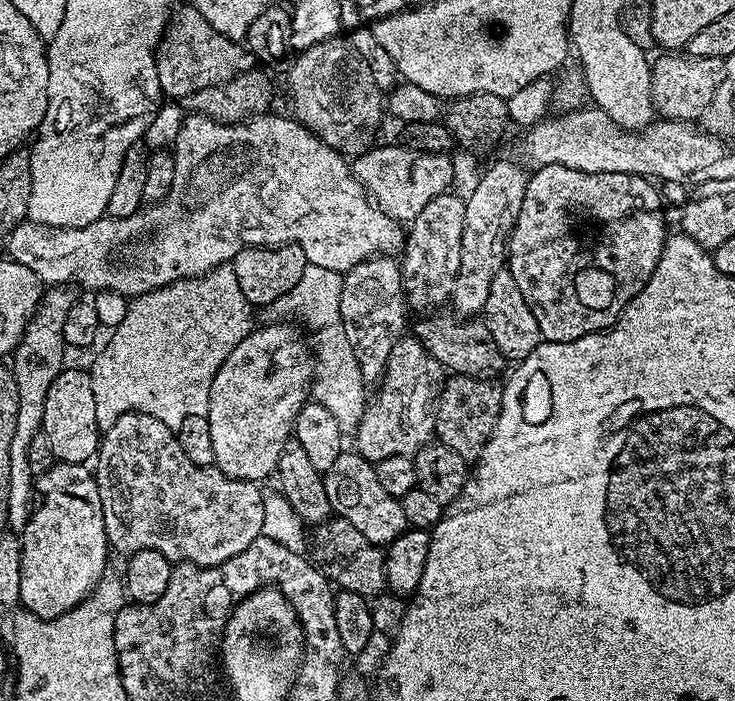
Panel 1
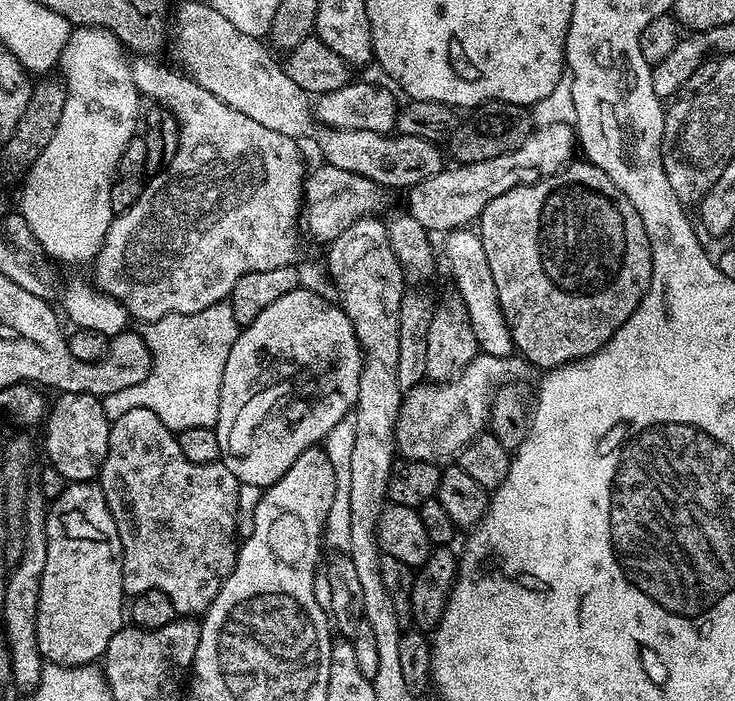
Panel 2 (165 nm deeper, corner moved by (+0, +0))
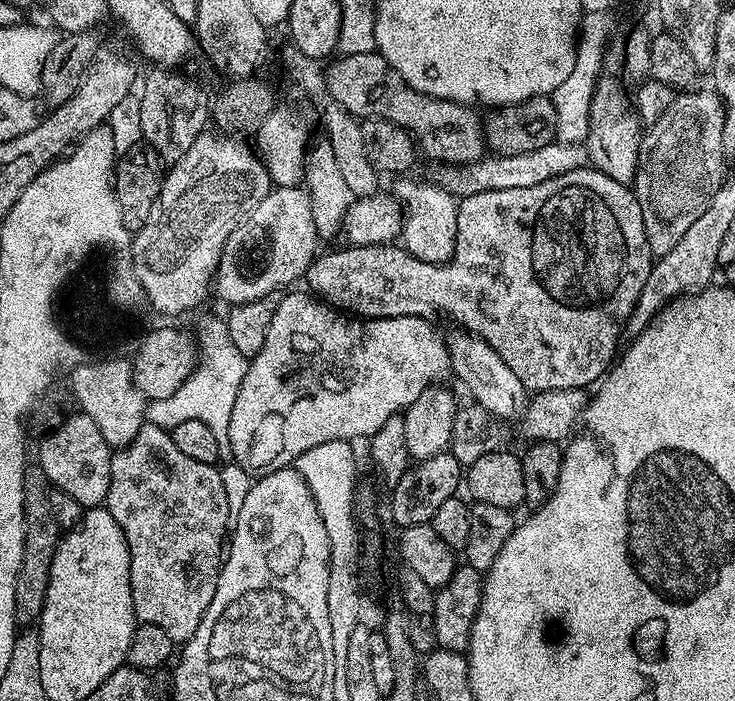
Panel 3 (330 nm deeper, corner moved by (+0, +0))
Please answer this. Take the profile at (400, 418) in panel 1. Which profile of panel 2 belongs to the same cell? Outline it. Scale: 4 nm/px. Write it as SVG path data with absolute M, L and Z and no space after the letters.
M478 354L465 366L454 380L425 382L417 388L407 389L400 402L400 413L396 423L396 451L405 460L421 460L437 466L448 466L460 453L489 427L492 397L497 388L509 382L520 382L534 372L533 365L519 355L486 356Z

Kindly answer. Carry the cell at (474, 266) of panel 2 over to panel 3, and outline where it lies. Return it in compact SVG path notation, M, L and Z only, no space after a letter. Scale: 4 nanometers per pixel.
M400 180L394 196L402 205L402 244L408 253L427 264L447 264L456 253L458 230L457 197L444 188L432 184L415 184L412 180Z

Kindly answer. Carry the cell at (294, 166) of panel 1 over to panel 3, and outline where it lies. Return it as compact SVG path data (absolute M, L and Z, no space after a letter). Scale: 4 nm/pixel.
M219 130L200 132L194 138L194 146L190 146L180 161L165 171L158 198L154 206L150 206L150 218L146 218L146 222L132 237L132 269L148 296L153 313L180 316L198 307L210 296L226 238L230 238L232 231L244 221L245 216L272 191L274 185L263 160L251 143L243 144L240 140L243 139Z

